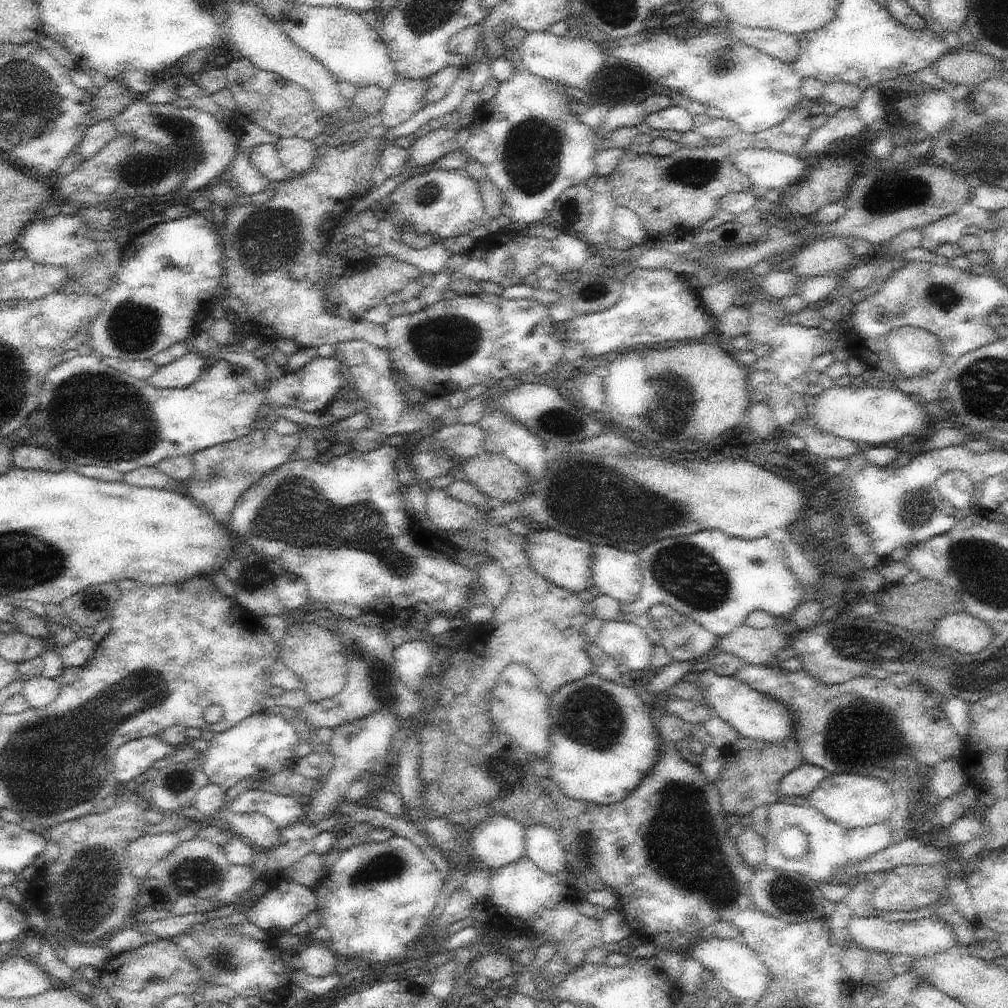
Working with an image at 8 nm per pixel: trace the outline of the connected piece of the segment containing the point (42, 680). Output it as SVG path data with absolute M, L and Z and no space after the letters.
M41 675L24 681L21 694L26 698L29 707L44 710L60 696L62 687L61 681L52 680Z

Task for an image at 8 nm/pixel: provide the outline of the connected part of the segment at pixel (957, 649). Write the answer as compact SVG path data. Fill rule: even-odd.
M962 613L946 614L938 620L932 639L953 653L978 654L994 640L994 630L980 618Z

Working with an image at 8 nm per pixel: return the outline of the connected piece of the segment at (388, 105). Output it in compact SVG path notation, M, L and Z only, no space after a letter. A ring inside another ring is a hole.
M397 78L393 88L388 91L382 108L380 125L388 129L399 128L400 124L411 120L424 106L424 94L428 90L430 78Z

